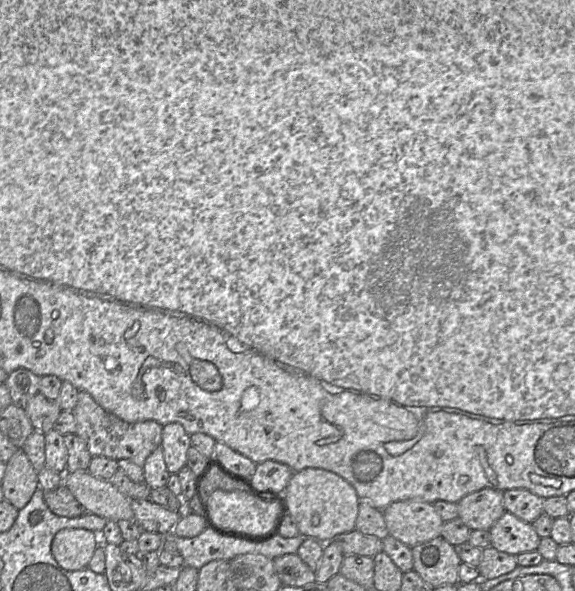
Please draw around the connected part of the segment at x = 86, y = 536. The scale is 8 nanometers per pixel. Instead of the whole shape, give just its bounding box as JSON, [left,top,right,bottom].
[51,528,97,571]

